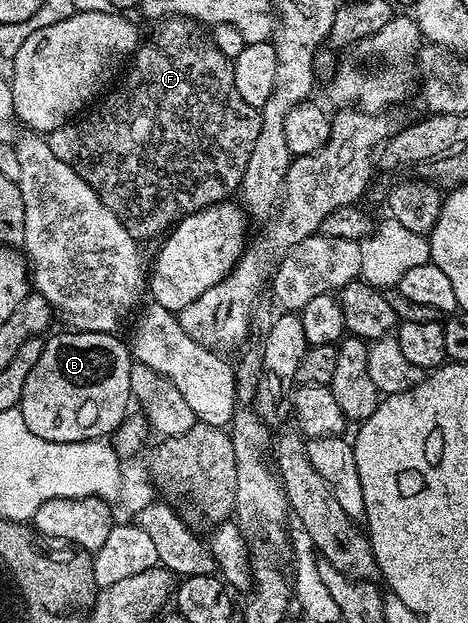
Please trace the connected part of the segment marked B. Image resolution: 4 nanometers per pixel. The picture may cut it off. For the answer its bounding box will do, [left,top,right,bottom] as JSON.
[20,332,132,442]

